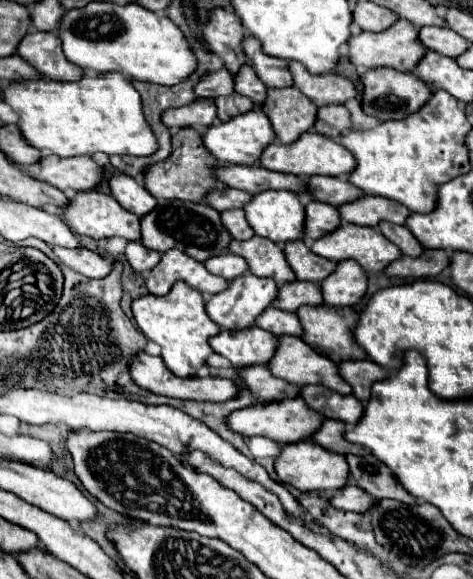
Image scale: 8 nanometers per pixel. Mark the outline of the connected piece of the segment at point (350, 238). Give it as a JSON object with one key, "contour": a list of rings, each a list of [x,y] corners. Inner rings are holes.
{"contour":[[[340,224],[334,232],[322,236],[322,240],[314,240],[310,242],[310,250],[314,254],[320,254],[322,258],[328,258],[332,262],[340,262],[346,258],[356,260],[364,270],[384,270],[388,262],[396,260],[402,256],[400,248],[396,248],[396,244],[392,244],[388,238],[382,236],[382,232],[378,232],[376,228],[364,228],[364,226],[356,226],[356,224]]]}

